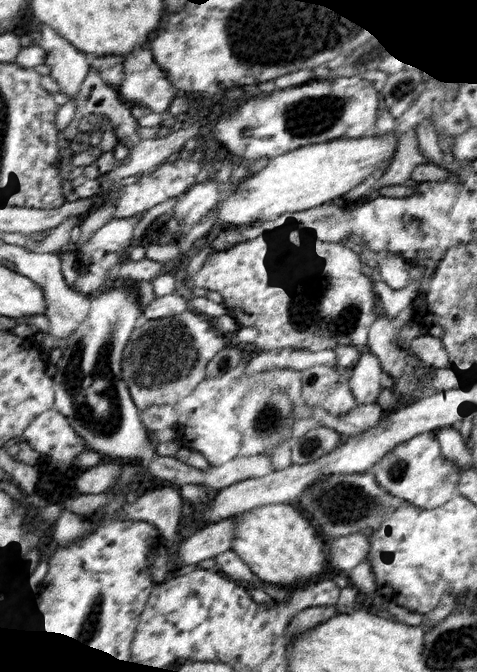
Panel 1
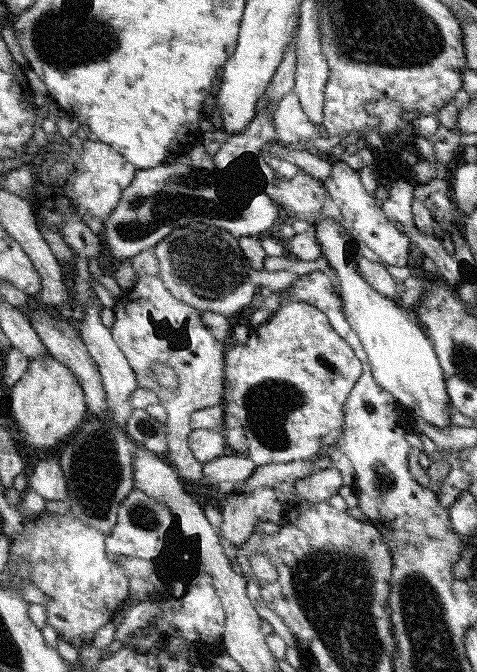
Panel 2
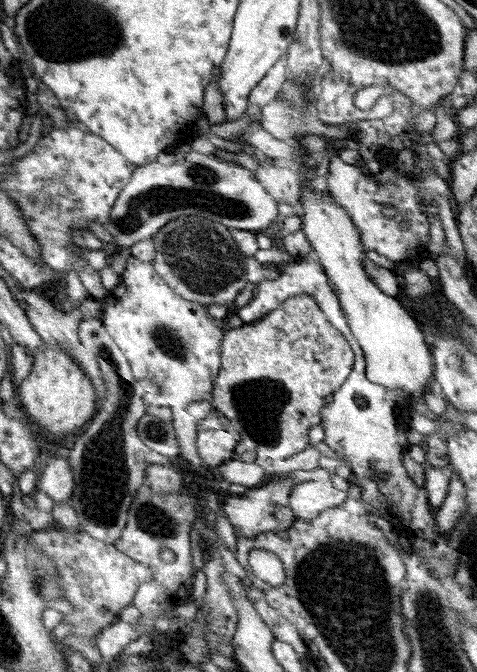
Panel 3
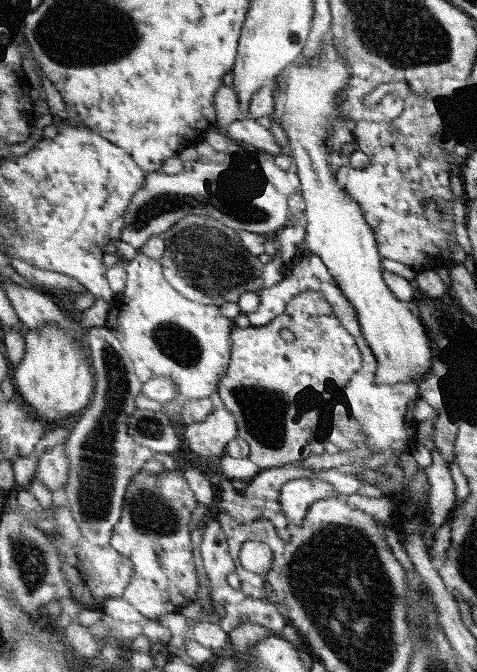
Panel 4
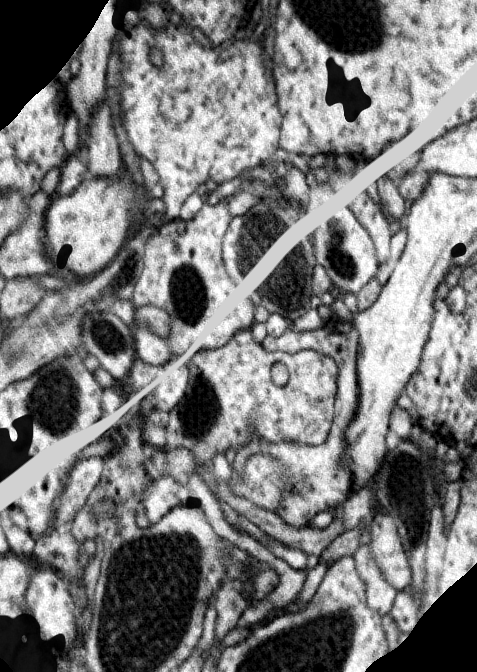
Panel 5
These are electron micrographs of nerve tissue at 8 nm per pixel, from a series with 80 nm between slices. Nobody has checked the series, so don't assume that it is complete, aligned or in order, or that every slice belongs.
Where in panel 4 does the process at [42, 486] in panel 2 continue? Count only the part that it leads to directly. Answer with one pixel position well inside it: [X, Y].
[53, 471]

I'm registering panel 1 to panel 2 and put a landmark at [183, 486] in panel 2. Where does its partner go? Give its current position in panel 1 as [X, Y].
[374, 420]

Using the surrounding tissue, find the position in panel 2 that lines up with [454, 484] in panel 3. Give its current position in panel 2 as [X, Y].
[461, 489]

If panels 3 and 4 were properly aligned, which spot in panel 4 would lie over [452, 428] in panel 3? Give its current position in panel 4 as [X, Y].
[459, 433]

